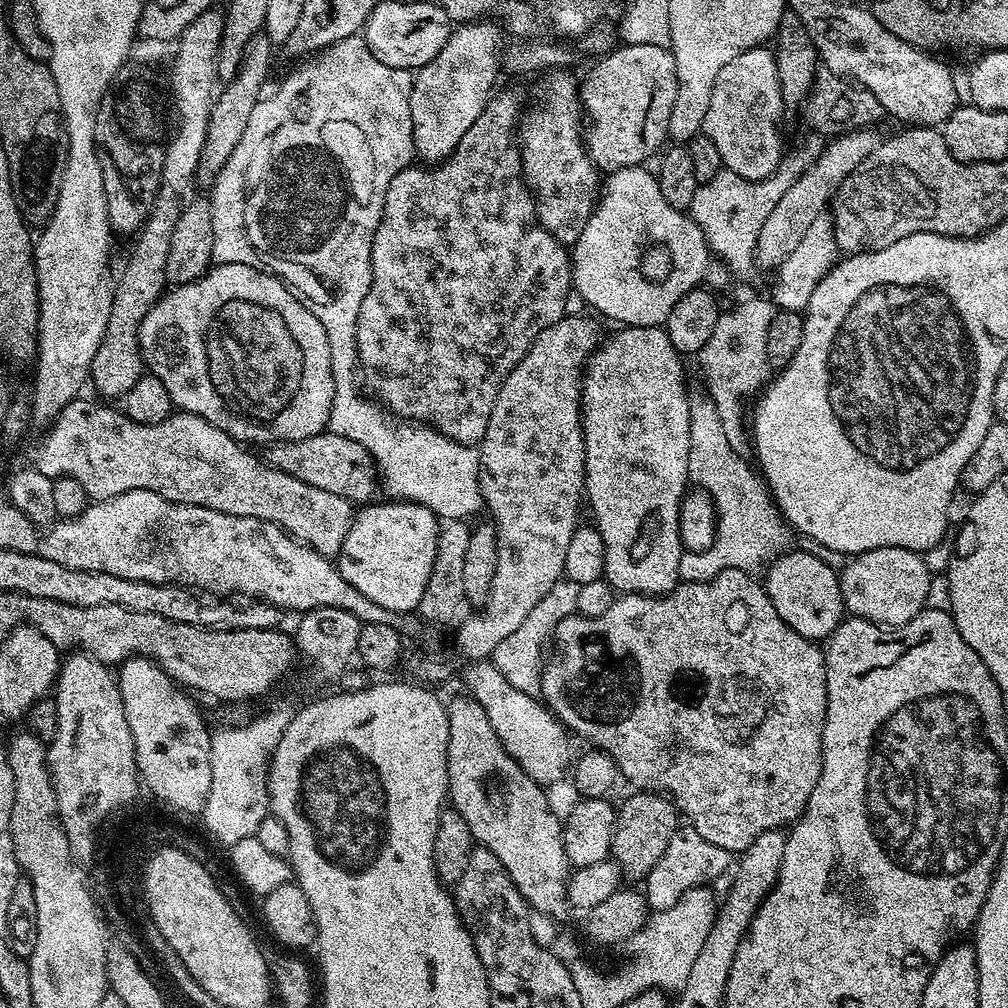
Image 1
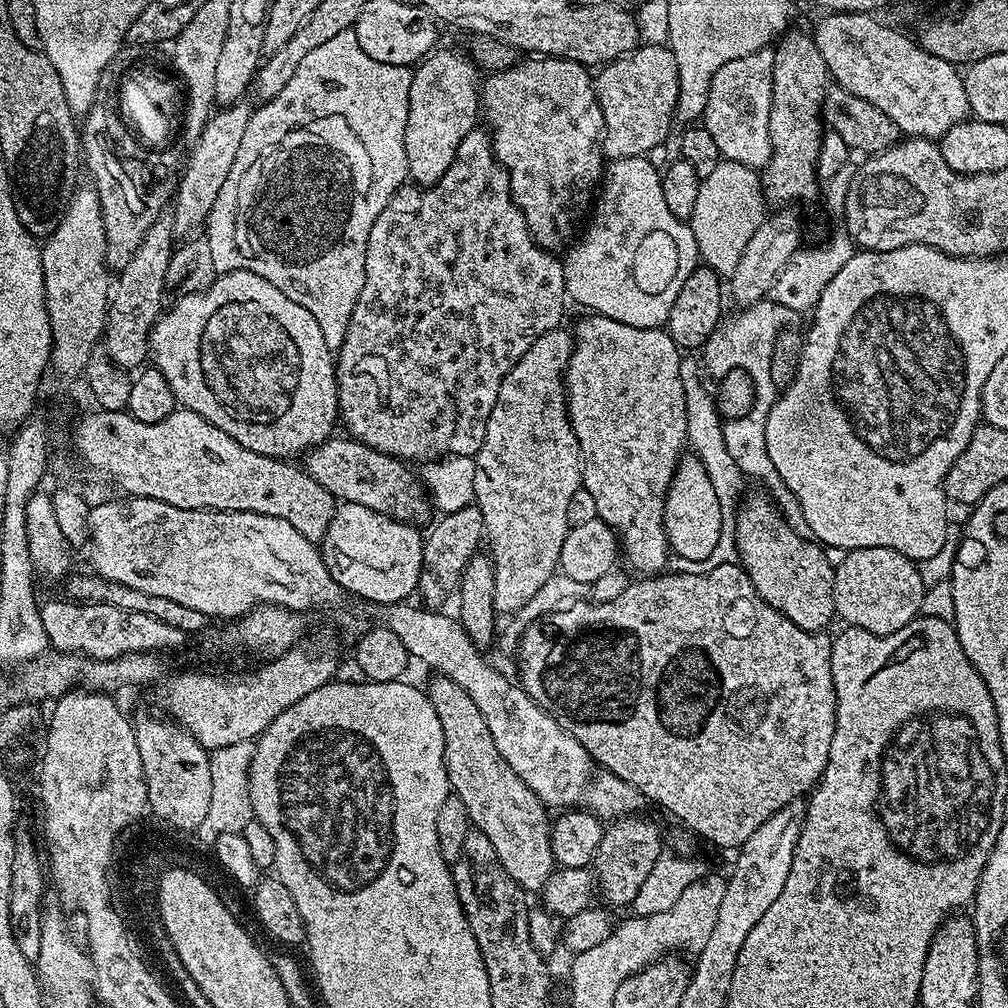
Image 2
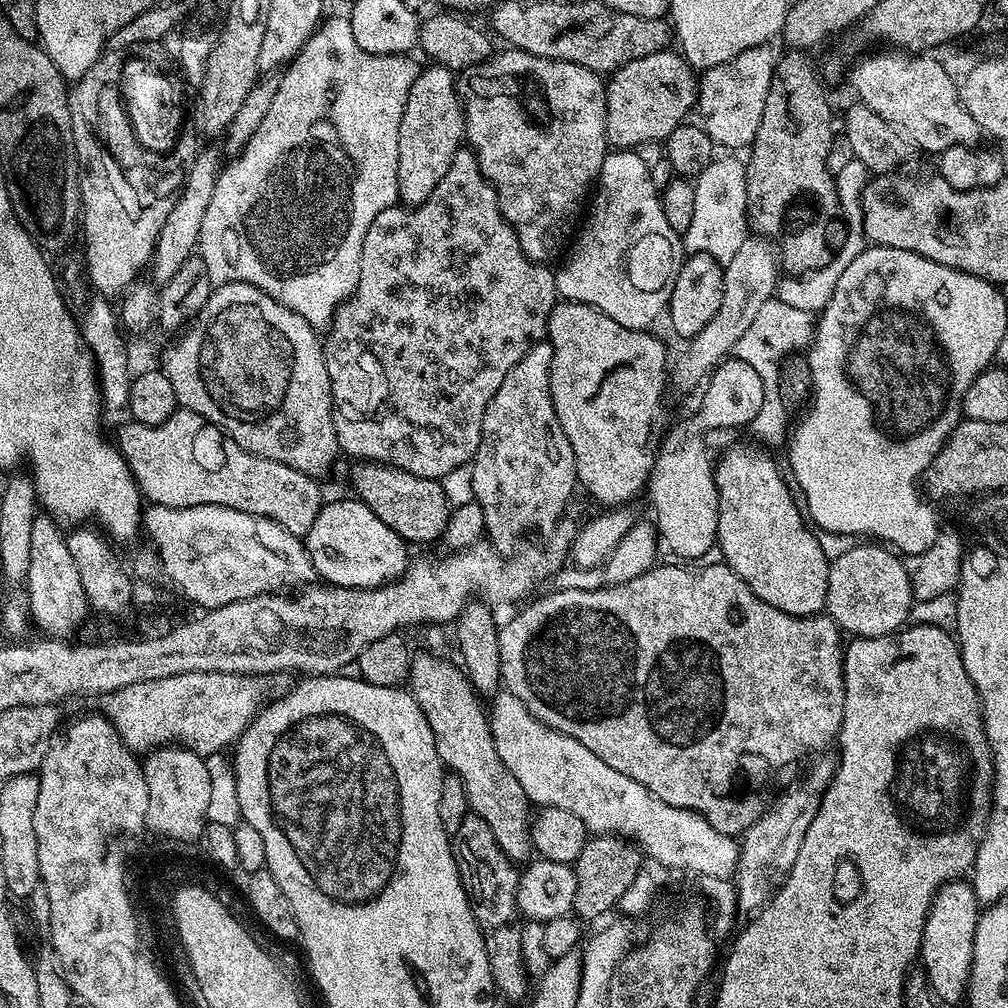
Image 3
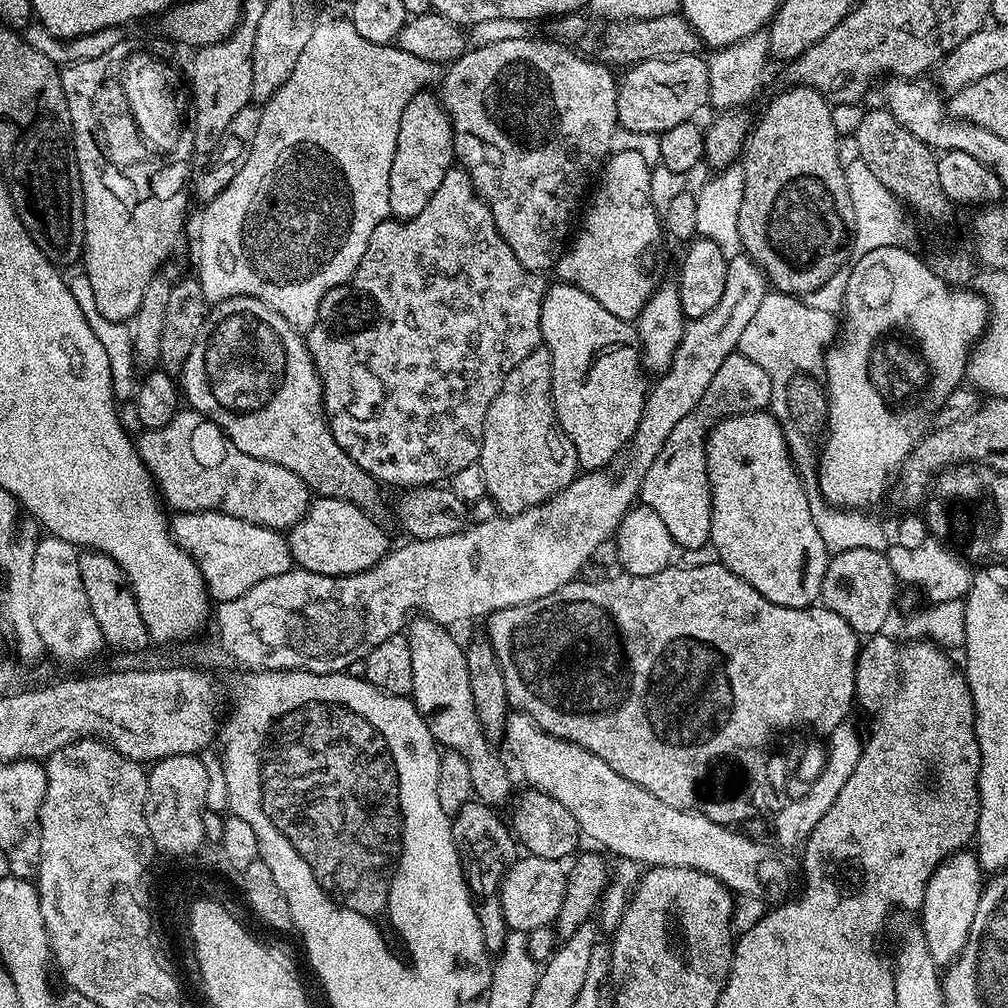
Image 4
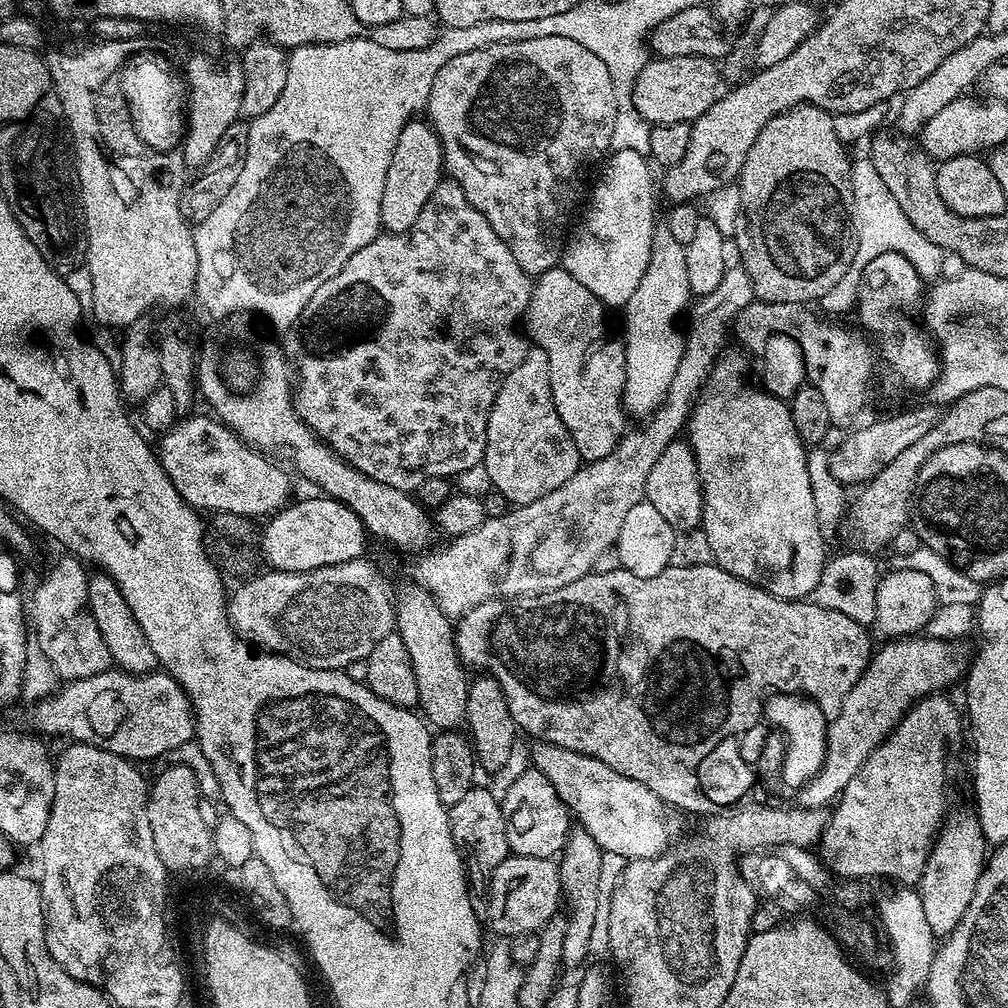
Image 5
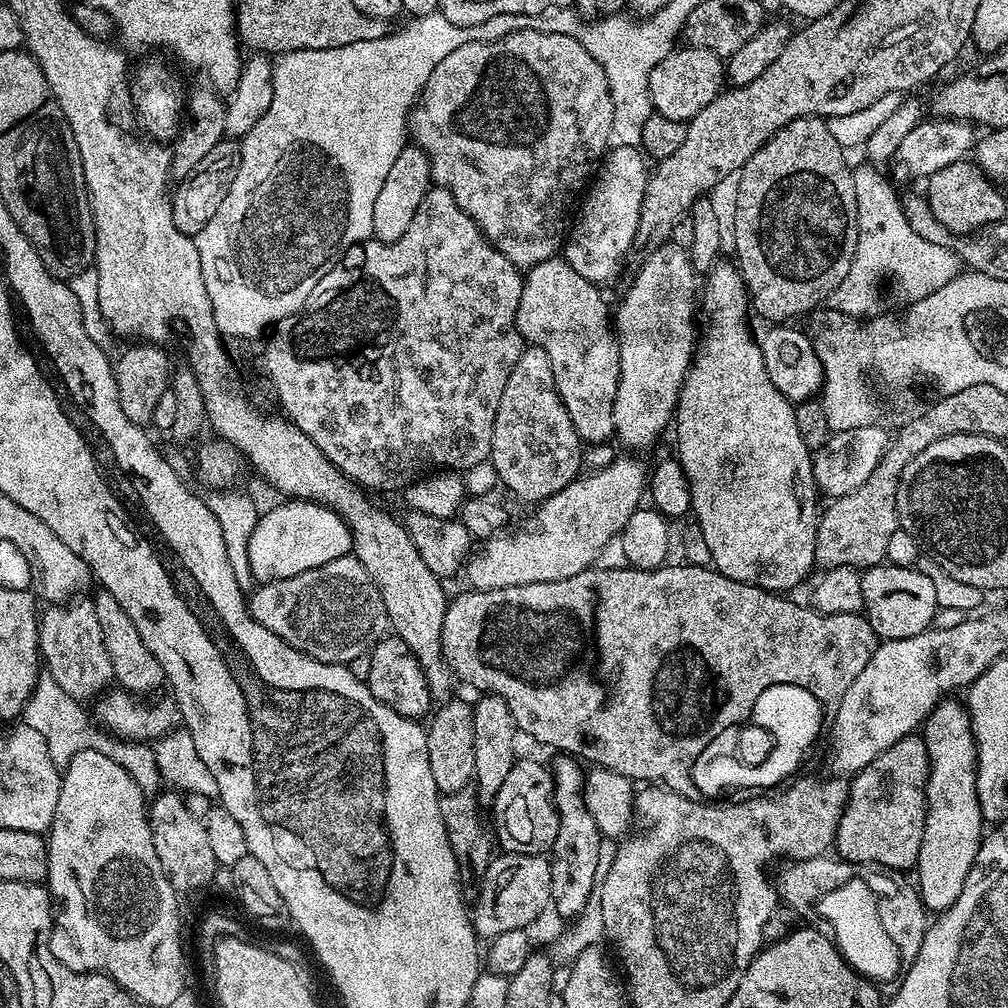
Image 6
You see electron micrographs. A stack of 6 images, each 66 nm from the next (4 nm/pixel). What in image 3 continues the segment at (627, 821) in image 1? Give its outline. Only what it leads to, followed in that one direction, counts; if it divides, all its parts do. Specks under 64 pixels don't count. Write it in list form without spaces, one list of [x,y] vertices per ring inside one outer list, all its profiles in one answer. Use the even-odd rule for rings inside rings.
[[[595,835],[591,837],[586,846],[583,847],[575,863],[572,865],[577,878],[577,890],[574,902],[573,913],[584,922],[594,920],[606,913],[610,908],[615,909],[622,898],[622,894],[626,892],[630,884],[634,882],[636,874],[638,874],[644,856],[639,848],[629,840],[618,836],[601,836]]]

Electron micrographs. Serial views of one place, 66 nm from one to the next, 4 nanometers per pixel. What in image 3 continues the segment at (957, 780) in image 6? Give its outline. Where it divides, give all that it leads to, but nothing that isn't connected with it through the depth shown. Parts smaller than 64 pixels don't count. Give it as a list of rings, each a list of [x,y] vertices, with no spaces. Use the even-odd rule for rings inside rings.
[[[953,882],[944,884],[936,892],[936,897],[932,900],[932,905],[926,918],[926,926],[922,934],[920,943],[920,954],[918,957],[922,967],[922,973],[928,981],[928,987],[932,995],[941,1005],[956,1004],[965,999],[966,985],[968,982],[968,972],[972,969],[972,959],[974,958],[974,934],[980,921],[982,905],[976,898],[976,892],[972,889],[971,883]]]

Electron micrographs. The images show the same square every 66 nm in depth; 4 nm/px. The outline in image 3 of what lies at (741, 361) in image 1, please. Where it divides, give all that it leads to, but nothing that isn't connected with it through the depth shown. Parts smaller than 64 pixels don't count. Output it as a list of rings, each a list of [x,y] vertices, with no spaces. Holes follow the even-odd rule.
[[[773,298],[766,302],[766,306],[762,306],[762,310],[758,310],[754,322],[750,322],[750,326],[747,327],[746,334],[742,334],[742,338],[738,338],[734,356],[754,366],[754,369],[758,370],[759,377],[762,378],[762,385],[765,386],[762,408],[752,421],[750,428],[751,431],[756,431],[766,440],[775,438],[776,428],[782,427],[790,415],[778,390],[780,364],[786,356],[803,353],[811,345],[813,335],[813,313],[797,310],[794,306],[786,306],[786,302]]]

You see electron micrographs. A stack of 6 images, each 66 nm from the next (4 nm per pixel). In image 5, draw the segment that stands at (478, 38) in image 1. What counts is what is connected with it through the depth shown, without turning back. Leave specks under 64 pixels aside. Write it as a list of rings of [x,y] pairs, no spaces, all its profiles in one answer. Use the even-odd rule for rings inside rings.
[[[427,119],[409,120],[406,126],[402,126],[402,134],[398,134],[398,142],[390,158],[390,170],[386,170],[386,187],[382,190],[380,211],[381,229],[384,232],[410,230],[410,226],[418,222],[418,214],[422,214],[422,206],[430,202],[430,194],[434,194],[444,175],[444,151],[438,134]]]

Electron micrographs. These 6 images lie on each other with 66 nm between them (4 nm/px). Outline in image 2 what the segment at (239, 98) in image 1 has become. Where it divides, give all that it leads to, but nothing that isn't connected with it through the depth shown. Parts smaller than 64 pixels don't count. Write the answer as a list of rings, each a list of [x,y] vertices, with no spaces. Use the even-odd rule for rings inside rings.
[[[244,102],[229,104],[213,111],[202,134],[198,134],[198,138],[191,145],[192,153],[184,164],[184,173],[181,176],[179,173],[174,205],[170,210],[177,237],[191,237],[205,227],[214,201],[218,198],[218,190],[222,190],[226,178],[230,175],[230,166],[234,166],[234,154],[238,154],[238,145],[246,135],[246,126],[252,114],[253,109],[247,108]]]

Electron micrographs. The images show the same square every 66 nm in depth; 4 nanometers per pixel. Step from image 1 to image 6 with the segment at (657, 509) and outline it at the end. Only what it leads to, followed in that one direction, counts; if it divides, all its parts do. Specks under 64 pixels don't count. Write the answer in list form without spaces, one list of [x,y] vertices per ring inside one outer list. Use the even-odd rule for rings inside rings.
[[[563,258],[547,260],[527,269],[522,286],[522,298],[518,302],[516,329],[531,347],[546,350],[554,374],[554,386],[574,422],[574,430],[585,445],[602,444],[614,436],[614,400],[619,382],[619,342],[610,323],[610,310],[597,285],[586,282]]]

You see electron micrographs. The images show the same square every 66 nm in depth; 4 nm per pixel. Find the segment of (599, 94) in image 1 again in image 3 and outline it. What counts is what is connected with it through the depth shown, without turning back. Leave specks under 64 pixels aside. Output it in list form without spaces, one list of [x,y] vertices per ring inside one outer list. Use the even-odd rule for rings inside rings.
[[[665,50],[658,54],[646,54],[646,58],[638,58],[634,62],[630,62],[626,66],[619,68],[617,72],[611,73],[610,79],[606,84],[606,110],[608,111],[608,142],[613,149],[616,150],[636,150],[640,145],[646,142],[664,142],[671,132],[680,124],[685,123],[689,119],[688,111],[697,107],[697,93],[698,93],[698,76],[694,71],[692,65],[684,59],[679,51]]]

